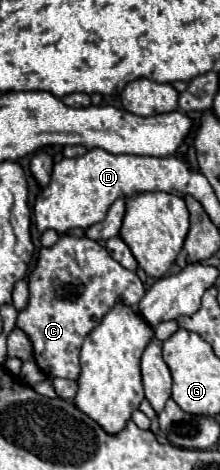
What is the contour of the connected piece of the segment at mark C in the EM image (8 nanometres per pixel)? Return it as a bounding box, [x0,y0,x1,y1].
[17,234,145,380]

